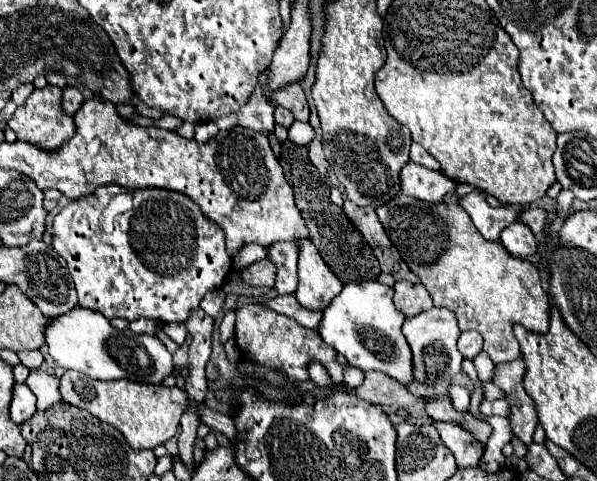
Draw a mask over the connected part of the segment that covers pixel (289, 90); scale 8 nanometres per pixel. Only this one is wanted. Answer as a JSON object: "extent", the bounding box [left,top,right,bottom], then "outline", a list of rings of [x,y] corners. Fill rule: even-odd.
{"extent":[270,83,310,121],"outline":[[[290,83],[280,89],[272,89],[270,95],[276,105],[284,105],[286,109],[290,109],[298,121],[308,121],[308,117],[310,117],[308,103],[306,103],[304,91],[298,83]]]}

